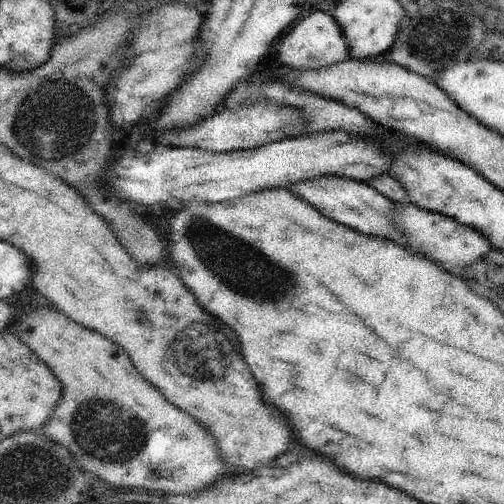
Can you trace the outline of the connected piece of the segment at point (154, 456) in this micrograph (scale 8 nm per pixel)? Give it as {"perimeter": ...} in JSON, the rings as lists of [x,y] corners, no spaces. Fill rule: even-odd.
{"perimeter":[[[40,308],[38,316],[36,310],[23,314],[9,326],[9,331],[36,353],[62,385],[61,399],[58,400],[49,421],[32,431],[67,447],[77,463],[86,471],[91,471],[116,487],[144,488],[148,492],[162,490],[166,494],[192,494],[198,488],[210,486],[214,480],[218,480],[230,470],[218,458],[216,440],[208,436],[206,430],[202,430],[202,426],[194,422],[190,414],[168,404],[158,389],[146,382],[132,366],[124,350],[112,340],[92,330],[84,330],[80,324],[66,318],[62,312],[52,314],[50,308]]]}

